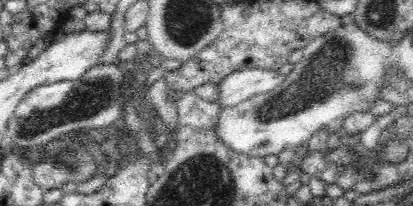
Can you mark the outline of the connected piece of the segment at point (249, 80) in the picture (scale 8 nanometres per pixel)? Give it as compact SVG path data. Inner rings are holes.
M256 66L234 71L216 84L217 98L212 102L216 102L220 109L234 107L252 96L274 90L284 79L285 75L281 75L277 70Z

